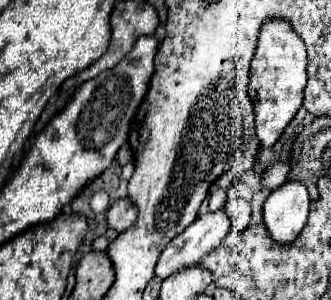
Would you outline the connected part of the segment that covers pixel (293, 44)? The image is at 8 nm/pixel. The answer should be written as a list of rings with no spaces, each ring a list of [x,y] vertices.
[[[269,19],[261,27],[259,45],[251,61],[249,95],[253,97],[257,137],[263,147],[273,147],[303,105],[307,83],[307,51],[303,39],[285,19]]]

